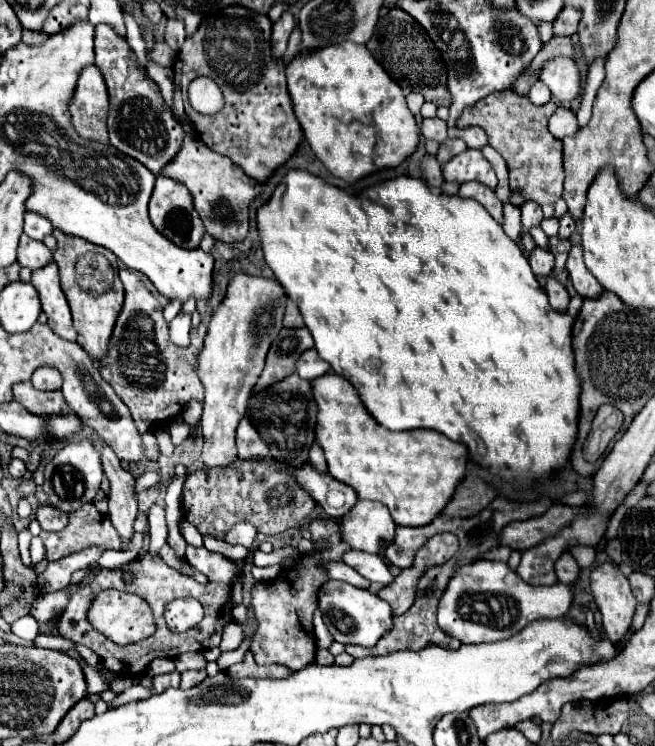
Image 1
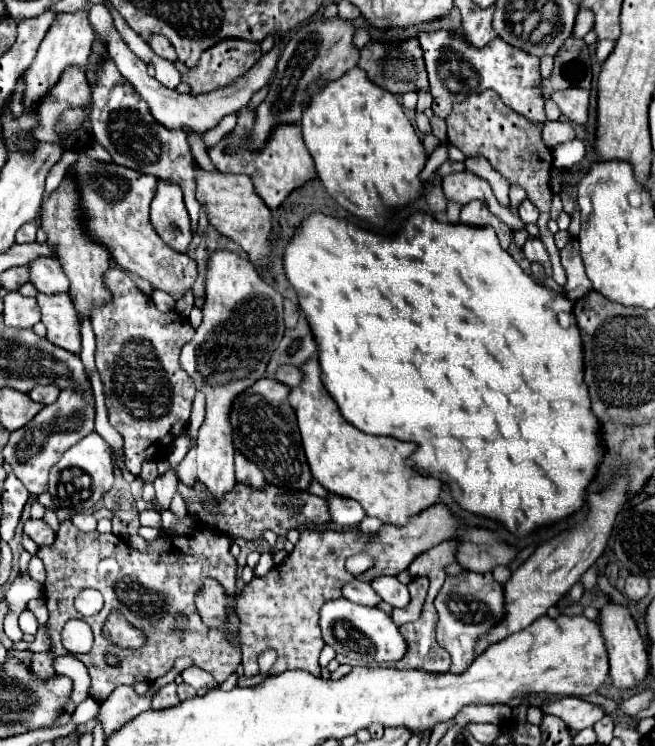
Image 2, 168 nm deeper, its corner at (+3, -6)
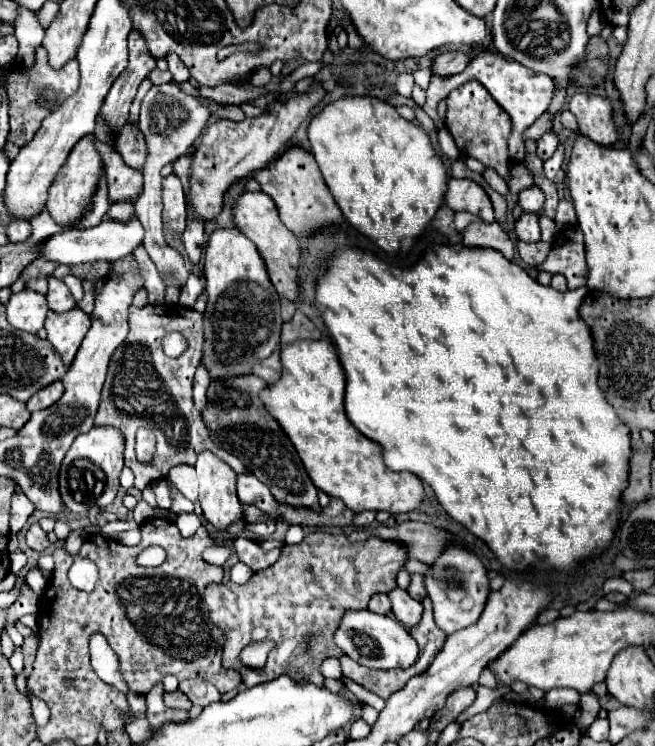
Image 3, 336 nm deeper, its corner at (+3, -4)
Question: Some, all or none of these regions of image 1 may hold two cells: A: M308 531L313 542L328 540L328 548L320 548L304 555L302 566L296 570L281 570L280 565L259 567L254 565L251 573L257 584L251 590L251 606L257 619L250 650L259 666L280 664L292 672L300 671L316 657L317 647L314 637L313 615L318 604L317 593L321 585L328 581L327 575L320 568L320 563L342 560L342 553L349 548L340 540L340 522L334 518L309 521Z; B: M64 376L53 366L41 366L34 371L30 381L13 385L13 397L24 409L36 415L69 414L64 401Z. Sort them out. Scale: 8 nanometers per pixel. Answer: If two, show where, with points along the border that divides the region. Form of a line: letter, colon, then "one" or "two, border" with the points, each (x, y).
A: two, border (282, 570), (277, 576), (269, 580), (257, 582)
B: two, border (30, 381), (36, 388), (41, 390), (62, 390)

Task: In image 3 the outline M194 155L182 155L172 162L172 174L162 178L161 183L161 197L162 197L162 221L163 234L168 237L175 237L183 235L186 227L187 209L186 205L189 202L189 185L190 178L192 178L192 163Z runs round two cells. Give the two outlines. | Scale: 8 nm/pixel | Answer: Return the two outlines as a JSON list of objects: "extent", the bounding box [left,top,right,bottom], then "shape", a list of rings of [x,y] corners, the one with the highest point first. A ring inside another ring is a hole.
[{"extent":[172,155,194,202],"shape":[[[182,155],[172,162],[174,175],[178,176],[182,182],[183,191],[185,194],[185,202],[189,202],[189,185],[192,178],[192,163],[194,155]]]},{"extent":[161,172,188,237],"shape":[[[172,172],[162,178],[161,188],[163,234],[168,237],[181,236],[186,227],[188,204],[185,202],[182,182]]]}]

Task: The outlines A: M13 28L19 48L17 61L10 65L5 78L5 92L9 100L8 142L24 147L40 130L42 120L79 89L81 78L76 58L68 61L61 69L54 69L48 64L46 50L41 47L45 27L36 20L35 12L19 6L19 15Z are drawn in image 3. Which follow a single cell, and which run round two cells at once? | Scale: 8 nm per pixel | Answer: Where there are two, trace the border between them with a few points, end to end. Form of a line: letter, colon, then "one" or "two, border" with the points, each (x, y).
A: two, border (40, 46), (36, 49), (34, 60), (30, 66), (25, 66), (20, 61), (17, 61)

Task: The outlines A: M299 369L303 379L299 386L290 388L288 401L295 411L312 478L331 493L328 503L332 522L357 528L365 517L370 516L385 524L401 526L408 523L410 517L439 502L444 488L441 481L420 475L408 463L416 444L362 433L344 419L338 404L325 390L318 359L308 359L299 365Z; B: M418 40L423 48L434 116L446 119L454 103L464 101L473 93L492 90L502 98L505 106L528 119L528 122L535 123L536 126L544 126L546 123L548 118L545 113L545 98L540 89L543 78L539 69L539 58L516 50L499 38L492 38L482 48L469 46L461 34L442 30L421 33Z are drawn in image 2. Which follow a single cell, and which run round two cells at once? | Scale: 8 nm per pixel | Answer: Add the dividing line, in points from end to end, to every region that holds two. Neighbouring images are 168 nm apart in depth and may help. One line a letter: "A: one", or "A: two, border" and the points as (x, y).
A: two, border (331, 494), (352, 498), (367, 515)
B: one

